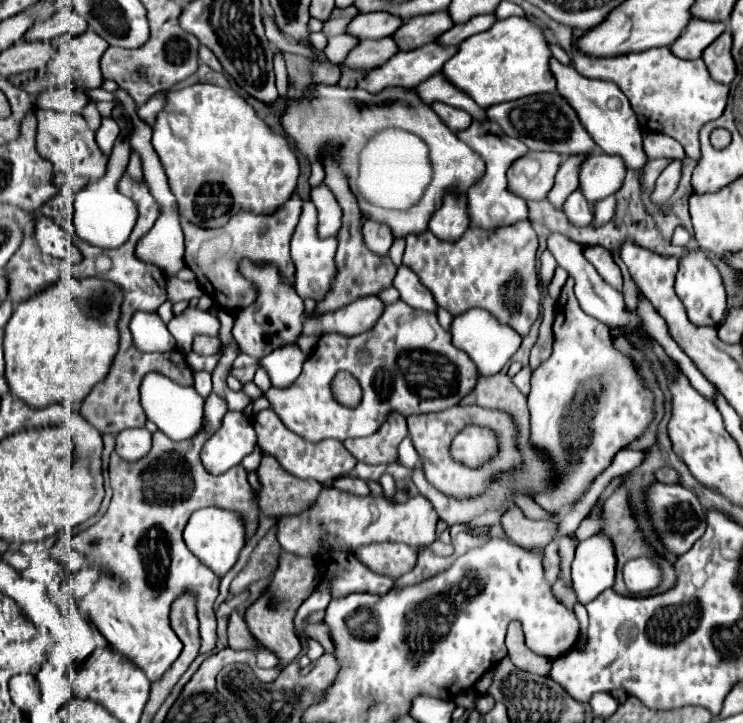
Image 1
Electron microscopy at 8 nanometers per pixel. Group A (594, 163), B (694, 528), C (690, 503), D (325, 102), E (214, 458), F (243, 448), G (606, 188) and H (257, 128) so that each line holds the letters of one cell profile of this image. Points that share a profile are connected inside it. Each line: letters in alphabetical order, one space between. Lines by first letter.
A G
B C
D
E F
H

